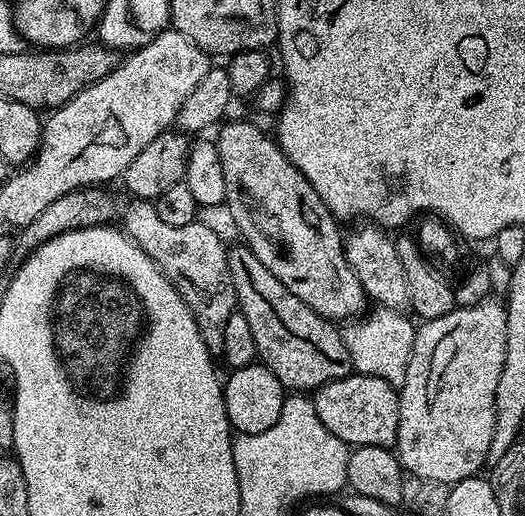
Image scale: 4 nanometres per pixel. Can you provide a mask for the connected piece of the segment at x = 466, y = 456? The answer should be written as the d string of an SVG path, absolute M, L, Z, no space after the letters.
M486 298L466 308L454 306L443 318L426 320L416 329L407 378L399 386L399 434L395 445L395 455L408 475L452 486L486 467L495 430L495 392L507 351L505 309L500 299Z

